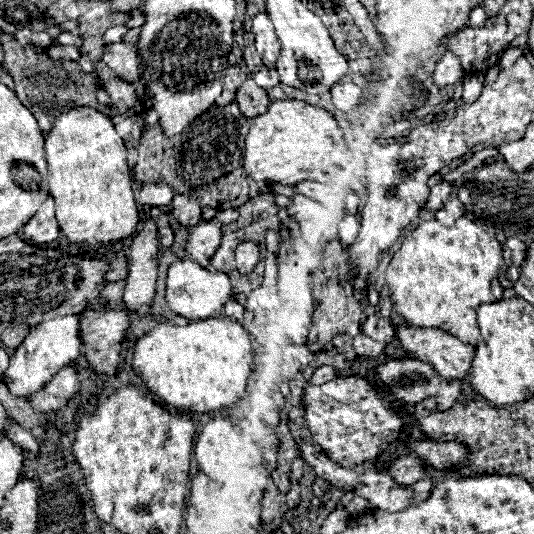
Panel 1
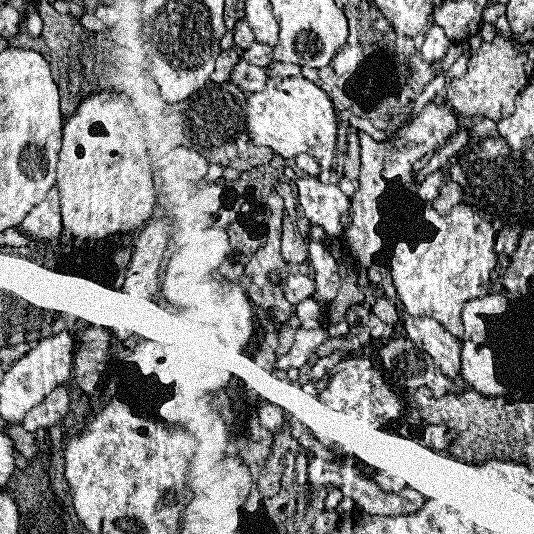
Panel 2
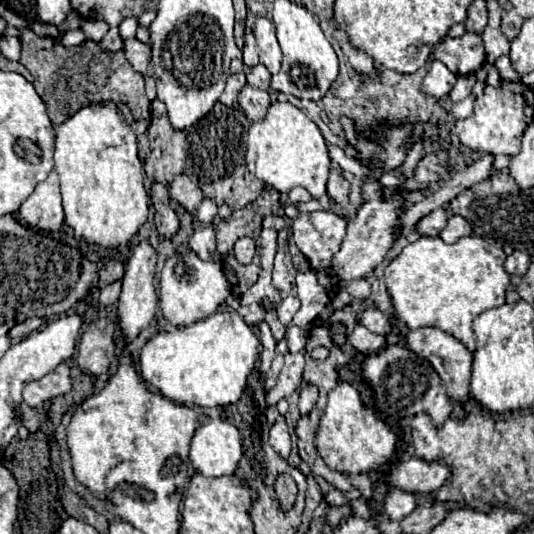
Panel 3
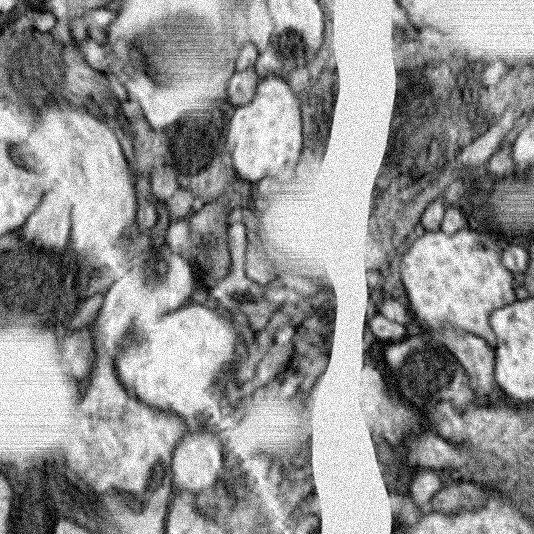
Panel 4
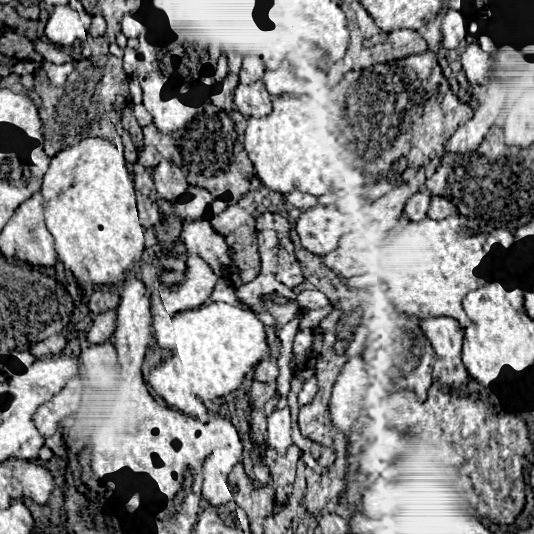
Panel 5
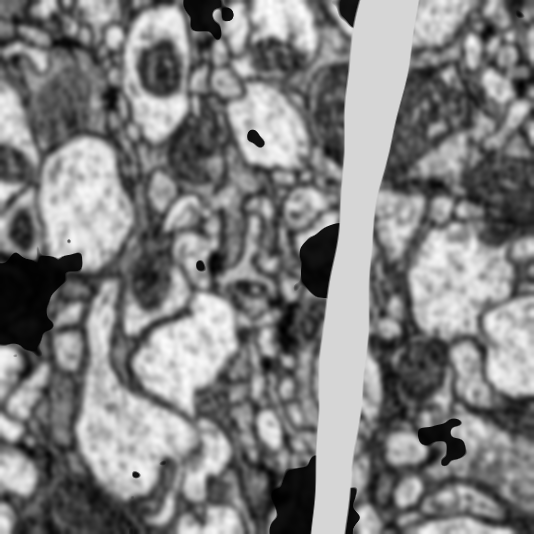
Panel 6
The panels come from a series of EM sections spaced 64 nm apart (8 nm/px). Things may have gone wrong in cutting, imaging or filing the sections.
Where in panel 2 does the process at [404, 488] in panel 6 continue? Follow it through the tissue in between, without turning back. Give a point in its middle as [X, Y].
[389, 478]

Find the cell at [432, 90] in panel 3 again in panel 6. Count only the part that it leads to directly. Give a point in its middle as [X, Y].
[474, 50]

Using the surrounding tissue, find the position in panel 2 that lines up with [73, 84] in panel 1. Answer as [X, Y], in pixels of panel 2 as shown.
[101, 59]

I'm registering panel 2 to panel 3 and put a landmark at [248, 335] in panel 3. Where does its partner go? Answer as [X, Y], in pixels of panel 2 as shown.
[252, 307]

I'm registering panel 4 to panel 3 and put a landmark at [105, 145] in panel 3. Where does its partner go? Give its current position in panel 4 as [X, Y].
[86, 141]

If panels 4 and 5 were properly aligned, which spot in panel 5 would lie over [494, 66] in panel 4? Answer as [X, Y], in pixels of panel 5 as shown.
[470, 54]

